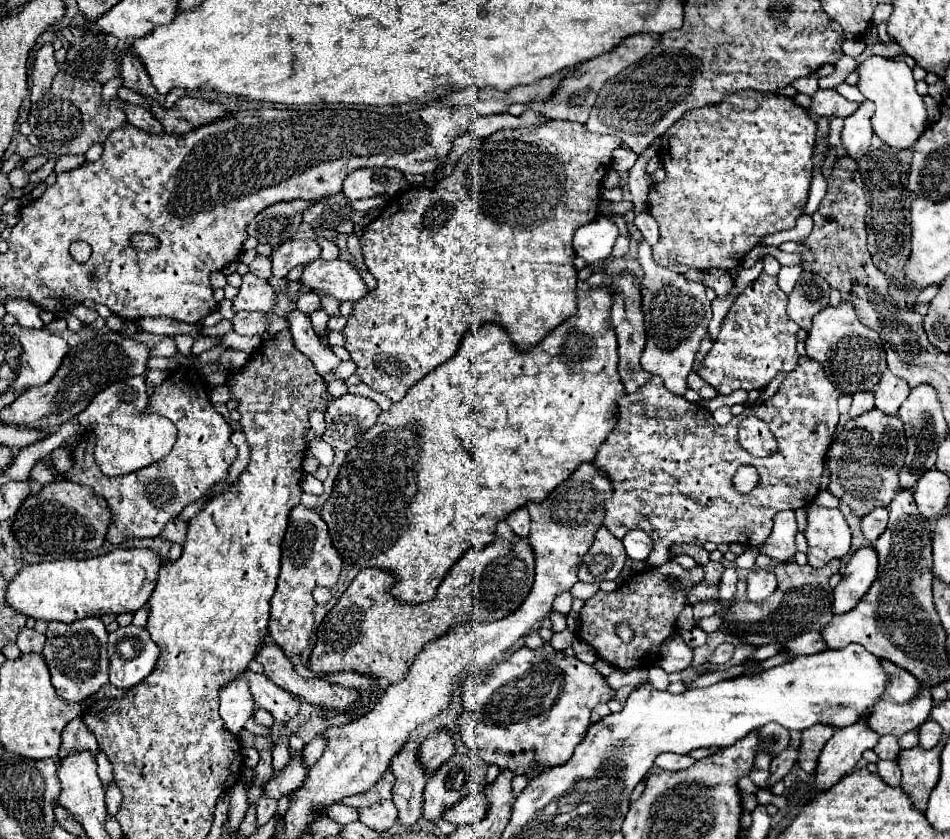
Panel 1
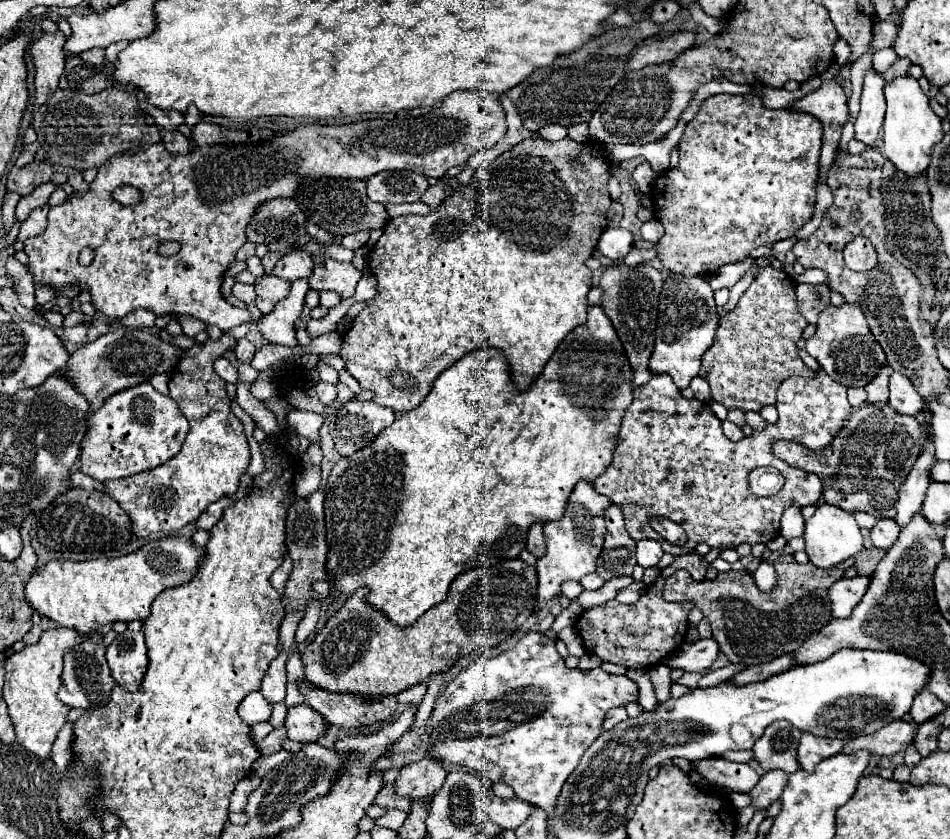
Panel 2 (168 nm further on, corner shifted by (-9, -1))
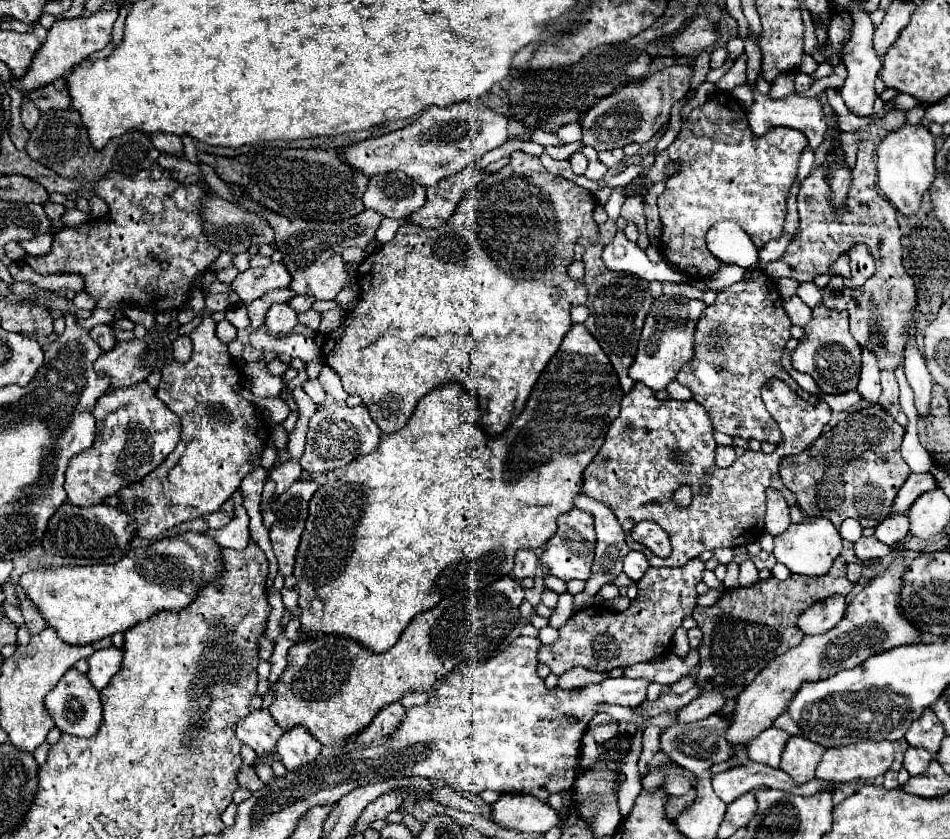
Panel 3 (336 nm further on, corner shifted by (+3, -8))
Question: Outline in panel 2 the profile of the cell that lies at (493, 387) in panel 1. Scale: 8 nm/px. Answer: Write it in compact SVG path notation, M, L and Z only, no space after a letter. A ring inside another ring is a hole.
M602 307L588 309L588 321L576 327L560 343L560 347L554 351L554 355L546 363L542 375L524 393L514 389L512 379L510 379L510 369L502 351L480 349L476 353L468 353L466 357L456 361L452 367L448 367L444 373L440 373L428 397L414 411L398 415L396 421L390 427L386 427L370 445L366 445L364 449L360 449L358 453L350 457L342 457L330 471L330 477L326 483L324 511L326 511L326 543L328 543L326 571L330 577L332 589L344 597L350 597L360 587L366 587L368 605L374 605L378 611L382 611L394 625L410 627L430 607L444 601L444 597L448 595L450 583L464 571L470 571L472 567L492 567L504 559L518 559L520 551L524 549L524 539L530 525L538 521L540 523L558 521L564 515L568 495L574 491L576 483L578 481L592 483L596 477L600 477L608 469L614 447L618 443L618 431L620 431L624 411L632 403L632 391L634 391L634 383L632 383L628 357L622 349L622 343L618 341L618 335L612 323L604 315Z

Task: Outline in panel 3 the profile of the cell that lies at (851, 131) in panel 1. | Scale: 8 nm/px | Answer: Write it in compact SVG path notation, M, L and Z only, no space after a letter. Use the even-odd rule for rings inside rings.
M854 6L850 8L852 14L852 28L850 28L850 38L844 44L842 50L842 58L846 62L848 68L848 78L842 86L842 100L846 102L848 110L856 116L870 116L874 112L874 100L876 100L876 92L874 92L874 82L878 78L878 72L882 68L882 60L878 58L878 54L872 48L872 34L874 34L874 24L870 22L870 14L864 12L862 8Z

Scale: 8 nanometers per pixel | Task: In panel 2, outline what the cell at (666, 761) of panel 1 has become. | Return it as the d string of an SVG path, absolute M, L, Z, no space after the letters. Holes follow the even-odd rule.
M718 757L696 761L694 765L710 785L722 785L736 793L748 793L758 783L758 773L748 763L732 763Z

